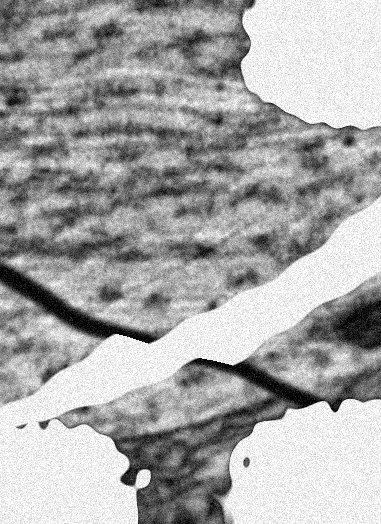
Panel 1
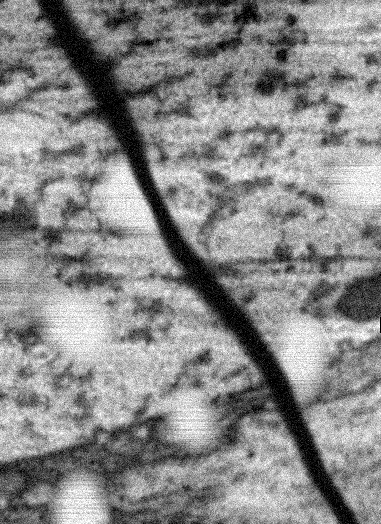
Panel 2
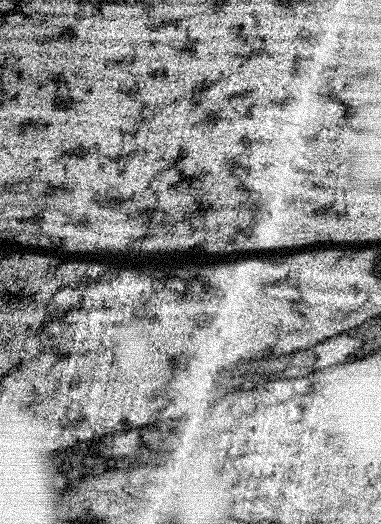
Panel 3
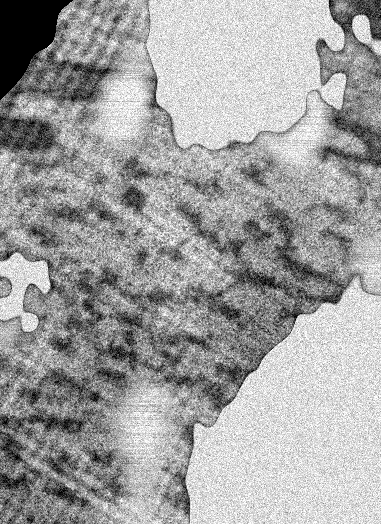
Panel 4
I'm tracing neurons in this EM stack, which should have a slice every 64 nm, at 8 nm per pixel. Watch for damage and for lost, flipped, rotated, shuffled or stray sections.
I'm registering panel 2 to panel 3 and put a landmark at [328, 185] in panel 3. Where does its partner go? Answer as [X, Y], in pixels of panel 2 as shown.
[306, 194]

